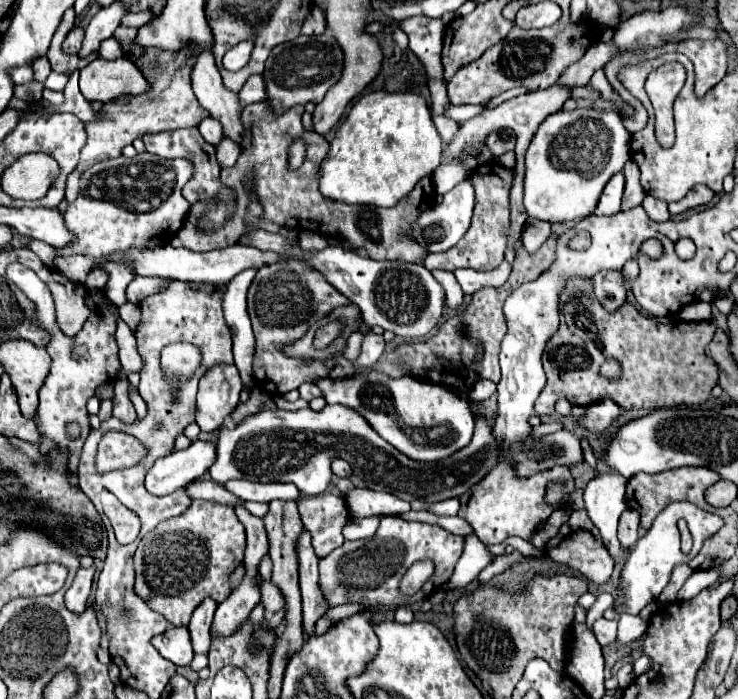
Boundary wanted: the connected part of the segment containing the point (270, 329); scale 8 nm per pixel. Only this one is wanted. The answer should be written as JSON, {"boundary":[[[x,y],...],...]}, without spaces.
{"boundary":[[[290,258],[278,260],[274,264],[258,268],[250,290],[248,290],[248,314],[254,336],[256,336],[256,354],[254,354],[254,374],[258,384],[268,394],[286,394],[300,388],[304,382],[314,382],[326,378],[330,364],[324,360],[312,360],[310,364],[300,358],[290,358],[282,352],[286,344],[300,340],[306,330],[314,324],[314,316],[326,316],[340,306],[352,304],[344,294],[330,286],[330,282],[312,266],[306,266],[304,260]]]}

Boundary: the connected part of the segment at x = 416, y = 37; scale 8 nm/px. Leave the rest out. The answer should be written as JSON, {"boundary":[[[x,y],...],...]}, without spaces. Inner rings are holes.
{"boundary":[[[410,18],[400,22],[402,30],[408,34],[410,50],[424,62],[430,74],[442,72],[440,66],[440,50],[444,42],[444,22],[428,20],[428,18]]]}

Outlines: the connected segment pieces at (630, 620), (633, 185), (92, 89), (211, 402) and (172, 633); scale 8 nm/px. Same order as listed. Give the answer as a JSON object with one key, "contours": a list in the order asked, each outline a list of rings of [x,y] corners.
{"contours":[[[[620,614],[618,618],[618,644],[630,644],[642,636],[642,630],[648,624],[640,616]]],[[[626,162],[624,166],[624,176],[626,176],[626,188],[624,188],[624,198],[622,198],[622,210],[630,210],[638,204],[642,204],[646,192],[640,186],[640,174],[638,174],[638,166],[634,166],[634,162]]],[[[96,58],[80,70],[80,92],[86,100],[106,104],[118,96],[134,96],[146,90],[148,82],[142,78],[142,72],[128,58]]],[[[216,364],[200,378],[196,424],[202,432],[214,432],[222,426],[224,418],[236,408],[240,390],[242,380],[234,364]]],[[[170,626],[160,638],[152,640],[152,644],[172,664],[176,664],[176,666],[190,666],[194,652],[192,652],[188,628],[184,628],[184,626]]]]}

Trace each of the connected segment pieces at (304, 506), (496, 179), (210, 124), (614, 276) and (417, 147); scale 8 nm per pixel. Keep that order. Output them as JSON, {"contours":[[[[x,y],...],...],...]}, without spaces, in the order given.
{"contours":[[[[322,494],[316,498],[303,498],[297,502],[301,520],[312,534],[316,556],[328,556],[334,548],[344,544],[342,526],[350,514],[340,496]]],[[[496,160],[480,164],[472,174],[472,186],[476,192],[476,208],[472,216],[472,226],[458,242],[446,252],[428,254],[424,258],[424,266],[428,270],[456,270],[456,268],[474,268],[474,270],[494,270],[504,260],[506,250],[506,236],[510,230],[510,184],[512,184],[512,170],[504,168]]],[[[206,118],[206,120],[202,120],[200,126],[198,126],[198,130],[200,130],[200,134],[204,136],[204,140],[210,142],[212,146],[218,146],[218,142],[224,138],[224,134],[222,134],[222,124],[220,124],[216,118]]],[[[604,270],[594,276],[594,294],[596,296],[626,296],[624,274],[622,270]]],[[[372,92],[362,96],[346,120],[338,126],[330,150],[320,166],[320,192],[330,200],[346,204],[372,204],[372,206],[394,206],[404,198],[420,178],[432,174],[442,156],[442,138],[438,136],[426,100],[414,92]]]]}

